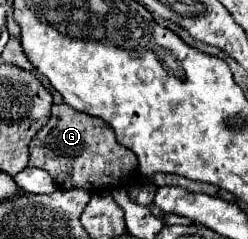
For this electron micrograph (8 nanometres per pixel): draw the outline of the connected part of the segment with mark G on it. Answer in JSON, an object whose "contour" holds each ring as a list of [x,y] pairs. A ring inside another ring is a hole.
{"contour":[[[66,103],[52,105],[52,117],[30,141],[28,165],[48,171],[62,189],[86,189],[90,193],[112,193],[114,189],[142,183],[144,179],[136,155],[118,145],[114,131],[106,121],[80,113]]]}

